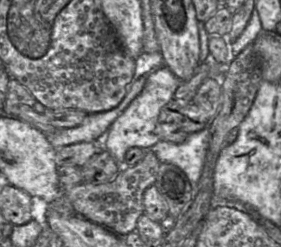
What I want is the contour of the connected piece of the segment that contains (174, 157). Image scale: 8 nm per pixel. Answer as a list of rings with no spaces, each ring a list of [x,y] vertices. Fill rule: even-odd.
[[[208,126],[203,130],[190,133],[181,144],[160,140],[151,149],[160,163],[170,163],[179,167],[187,176],[191,188],[192,198],[198,192],[198,182],[204,166],[210,132]]]

